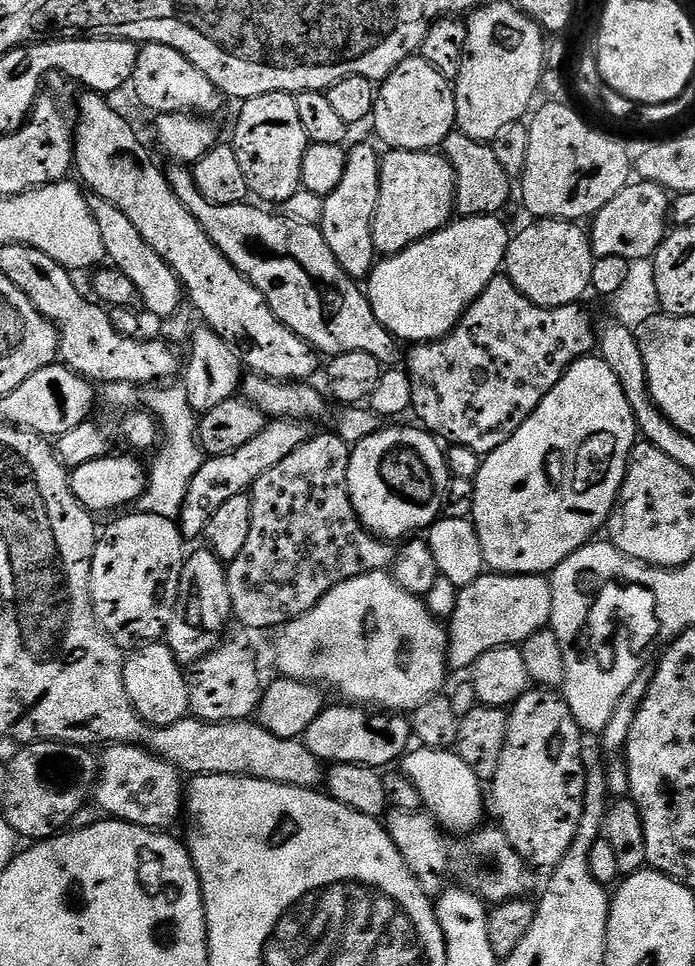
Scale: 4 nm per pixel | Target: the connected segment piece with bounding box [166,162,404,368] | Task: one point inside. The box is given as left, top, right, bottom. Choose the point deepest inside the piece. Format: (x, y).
(287, 260)

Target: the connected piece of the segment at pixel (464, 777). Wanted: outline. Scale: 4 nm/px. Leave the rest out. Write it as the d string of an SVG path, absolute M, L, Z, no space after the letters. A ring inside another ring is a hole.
M423 746L417 749L417 752L409 751L403 757L402 771L410 778L410 782L414 782L414 786L418 786L418 794L422 794L428 815L448 834L468 834L481 827L484 804L486 808L486 788L476 777L474 770L470 770L470 766L466 766L466 762L462 762L462 758L454 750Z

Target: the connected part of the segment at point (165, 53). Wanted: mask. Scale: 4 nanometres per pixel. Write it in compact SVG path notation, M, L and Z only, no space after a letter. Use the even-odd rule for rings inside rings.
M146 44L140 48L138 62L134 62L131 91L136 91L140 104L152 114L161 112L190 112L205 118L211 117L226 103L225 97L216 89L214 82L194 66L181 52L170 46Z

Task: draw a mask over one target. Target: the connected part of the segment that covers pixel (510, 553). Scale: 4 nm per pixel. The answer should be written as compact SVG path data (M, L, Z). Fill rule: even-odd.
M596 354L584 356L581 360L574 361L564 371L562 378L554 386L554 390L550 390L550 394L546 394L546 398L542 398L542 402L538 402L538 406L532 411L530 418L526 418L526 422L522 422L522 426L518 426L518 430L514 430L514 434L509 440L502 442L502 446L498 446L498 450L494 450L488 456L483 457L474 481L476 493L472 496L470 519L476 525L478 538L481 539L485 565L493 573L510 576L550 574L566 557L577 552L584 544L589 543L595 537L592 535L599 528L601 531L607 525L612 507L615 506L617 498L620 497L620 487L626 478L632 447L638 442L638 429L632 413L632 406L633 401L628 393L622 390L614 370L610 370L608 363Z

